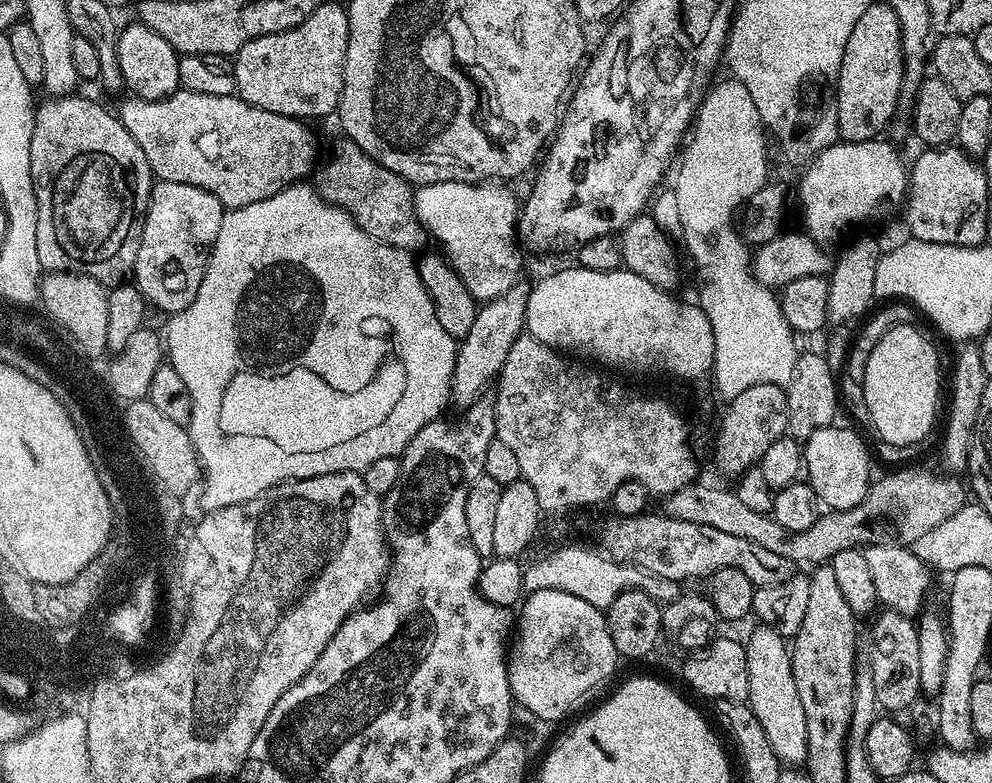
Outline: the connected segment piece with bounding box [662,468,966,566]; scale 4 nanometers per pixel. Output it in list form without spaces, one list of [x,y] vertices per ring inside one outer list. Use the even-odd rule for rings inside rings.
[[[900,468],[889,476],[875,481],[869,488],[866,498],[850,510],[825,511],[810,530],[788,532],[771,514],[758,514],[747,508],[731,487],[715,488],[712,484],[693,482],[674,490],[674,494],[663,497],[663,515],[678,518],[686,522],[698,522],[698,526],[714,526],[714,530],[723,530],[725,534],[734,534],[746,538],[746,542],[755,542],[765,550],[771,550],[782,558],[791,560],[793,565],[826,564],[832,561],[834,554],[851,548],[863,549],[869,544],[903,544],[911,546],[916,538],[929,533],[934,526],[946,522],[966,503],[966,488],[959,484],[952,474],[939,476],[928,468]]]

